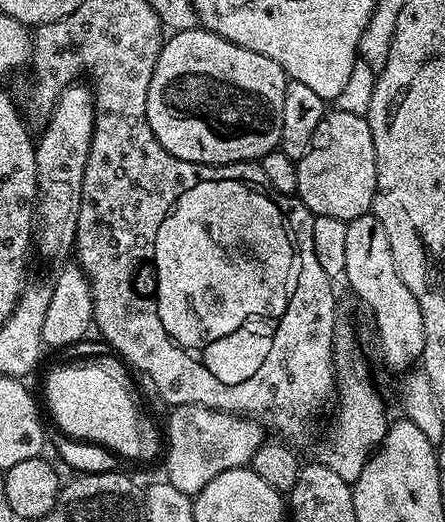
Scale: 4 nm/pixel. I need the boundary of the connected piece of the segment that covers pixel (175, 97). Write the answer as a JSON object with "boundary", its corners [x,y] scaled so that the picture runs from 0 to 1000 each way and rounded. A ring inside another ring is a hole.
{"boundary":[[[458,56],[402,59],[364,80],[357,117],[330,170],[330,232],[357,278],[411,308],[472,316],[582,308],[602,289],[625,287],[643,157],[640,134],[618,125],[609,109],[591,109],[591,102],[546,94]]]}

